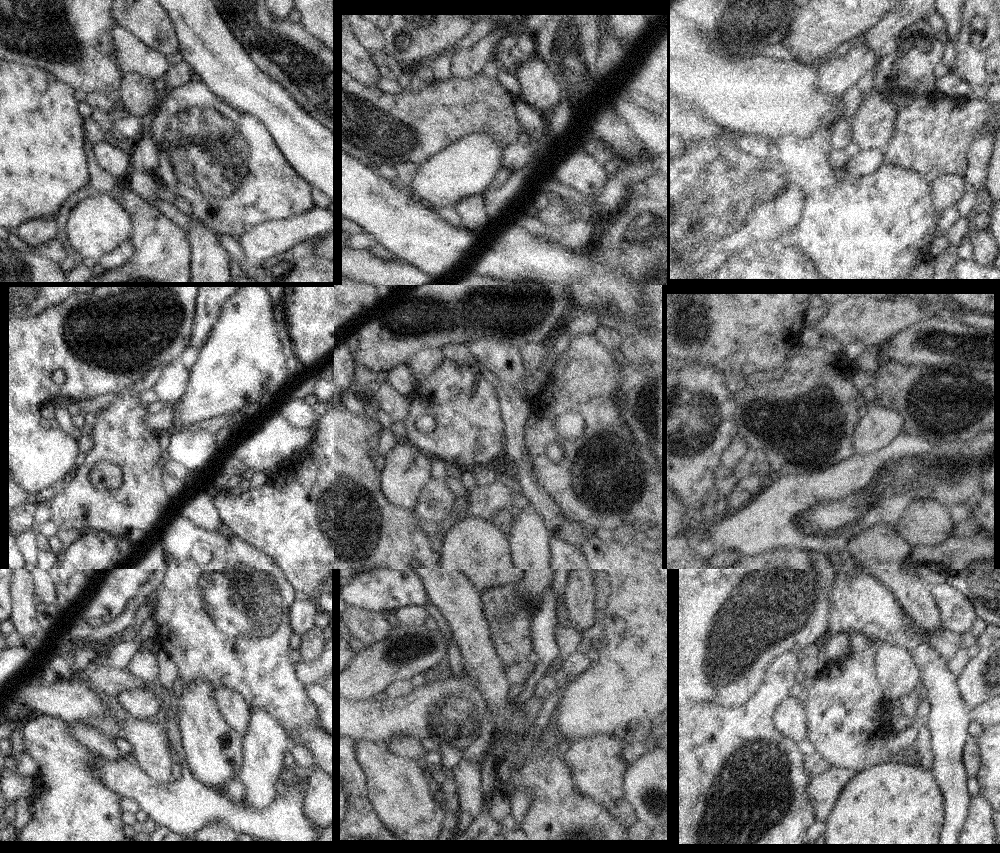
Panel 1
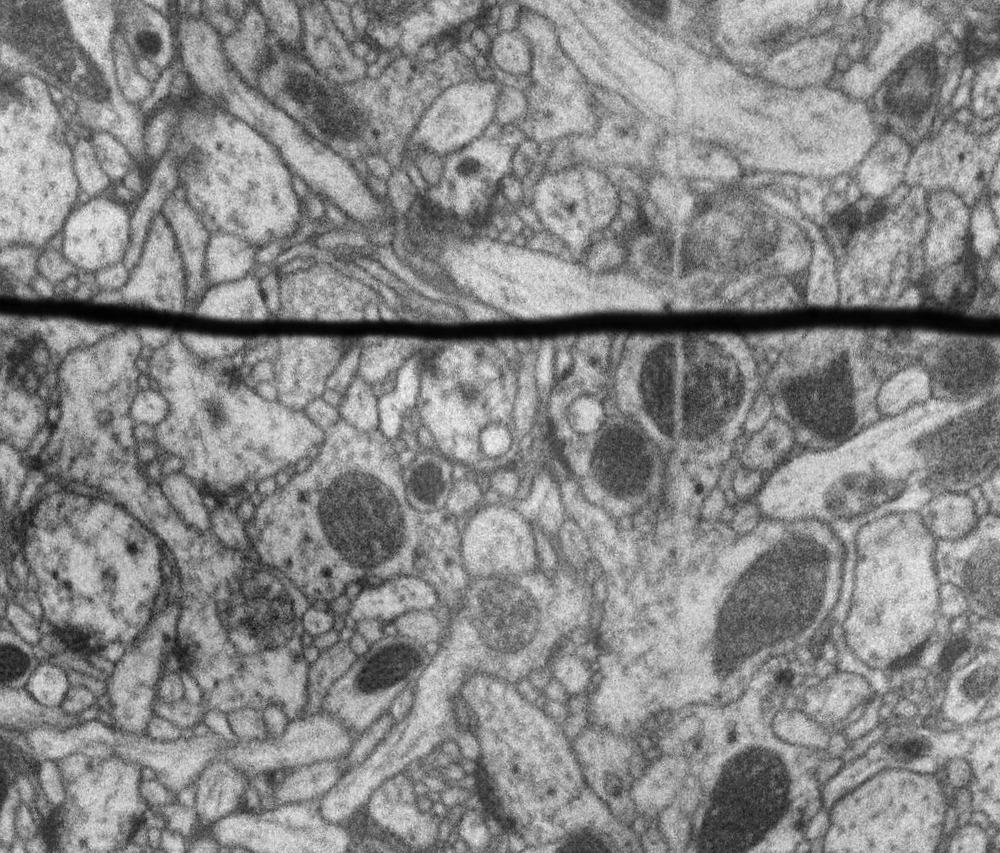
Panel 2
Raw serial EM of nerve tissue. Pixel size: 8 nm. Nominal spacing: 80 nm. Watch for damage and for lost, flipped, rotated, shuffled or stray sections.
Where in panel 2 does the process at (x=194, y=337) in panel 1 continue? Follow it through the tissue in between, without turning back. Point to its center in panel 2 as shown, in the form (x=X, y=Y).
(x=191, y=237)

